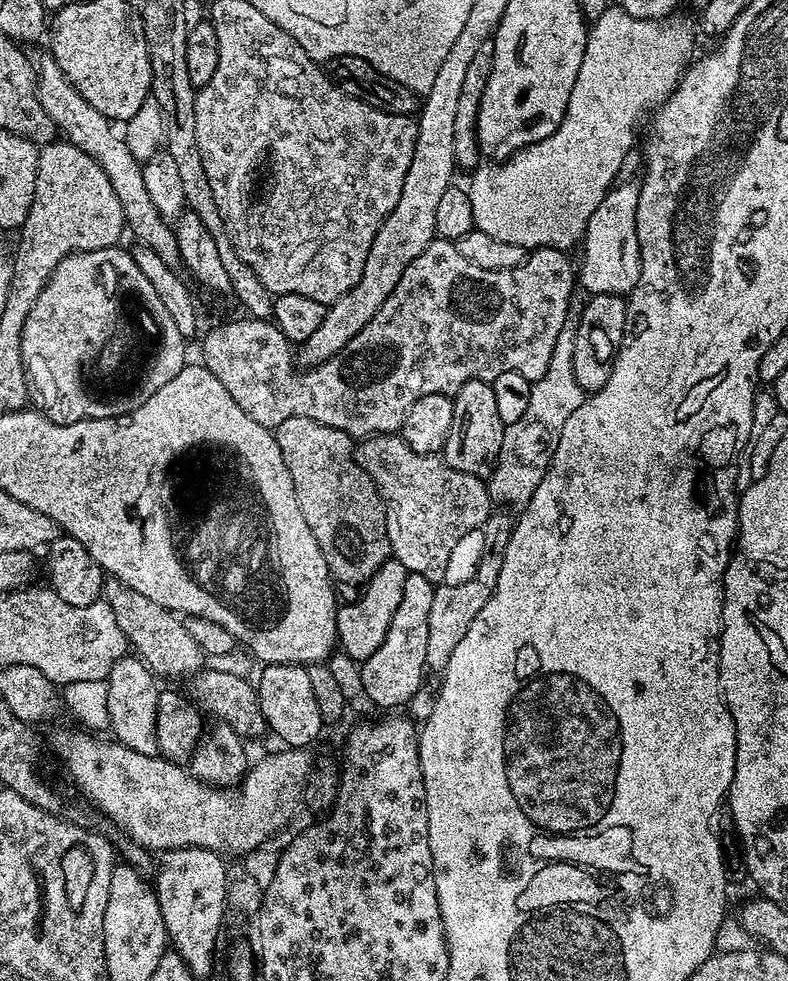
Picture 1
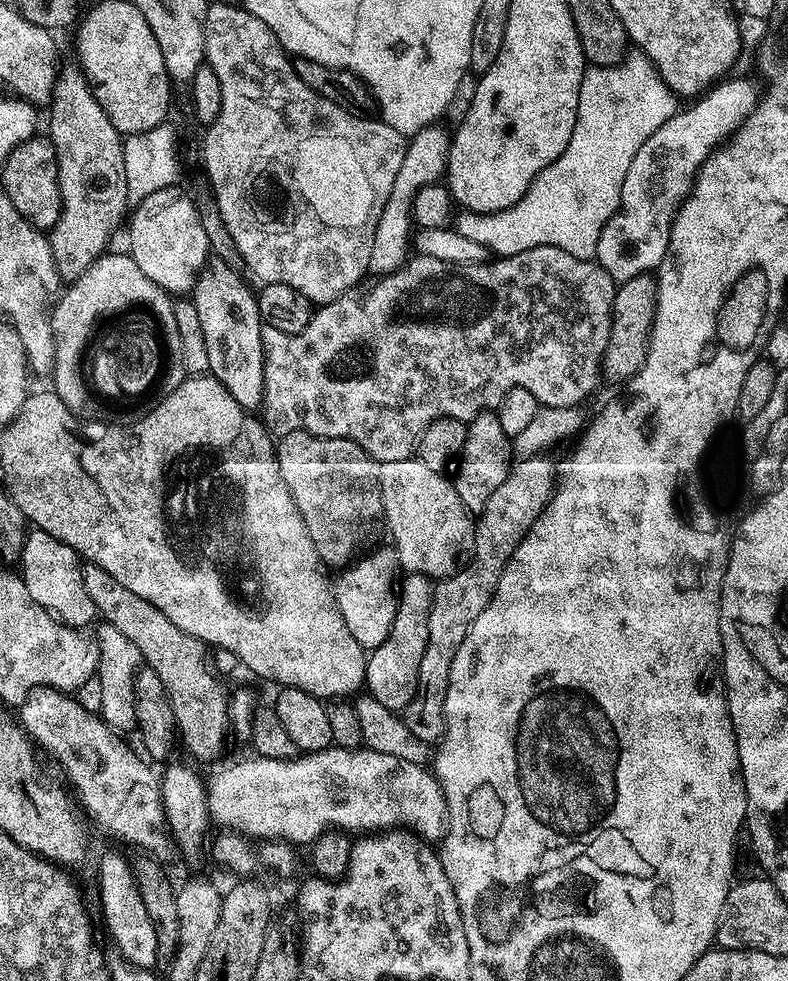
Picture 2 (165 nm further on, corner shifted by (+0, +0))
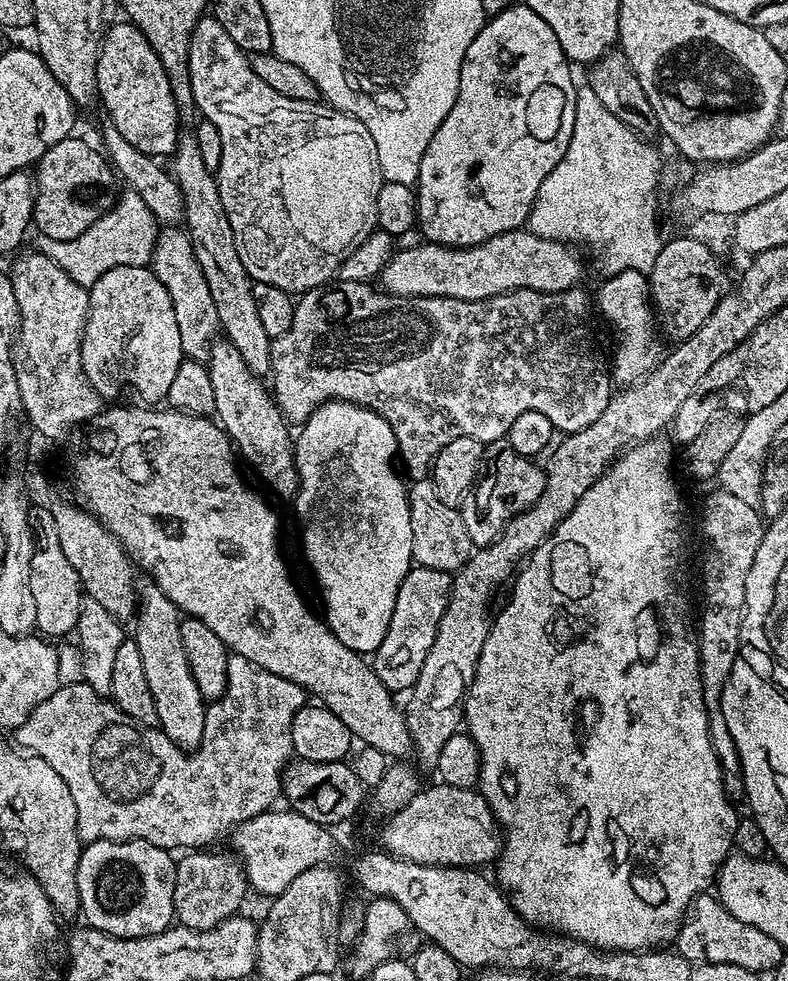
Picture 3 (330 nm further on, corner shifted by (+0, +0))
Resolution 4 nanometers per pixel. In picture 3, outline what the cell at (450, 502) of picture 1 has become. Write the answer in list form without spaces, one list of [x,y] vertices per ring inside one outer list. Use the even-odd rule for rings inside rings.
[[[428,478],[415,481],[409,487],[408,505],[410,530],[414,534],[413,561],[421,568],[433,568],[453,574],[459,572],[474,551],[470,534],[466,534],[463,515],[456,508],[446,506],[442,498],[438,498],[438,490],[434,490],[432,481]]]

